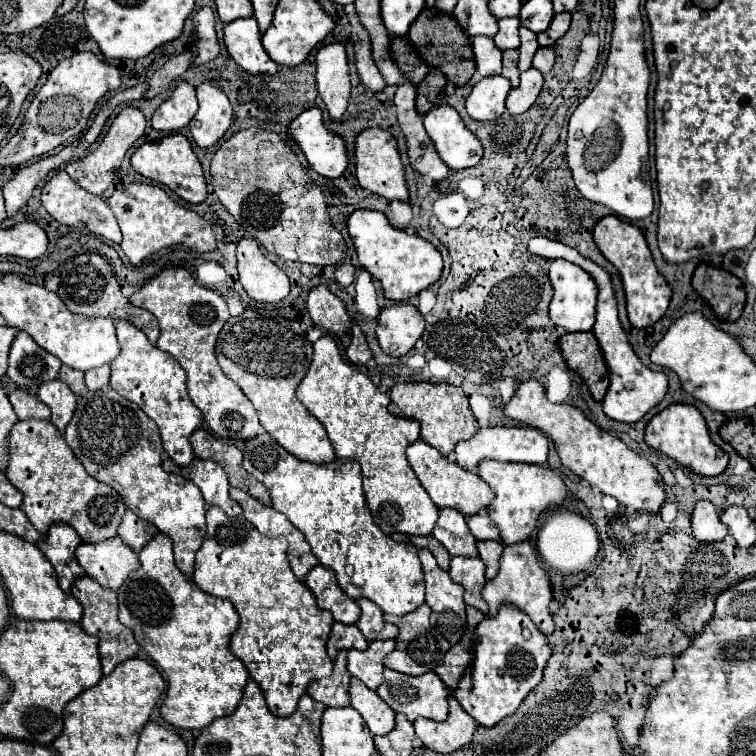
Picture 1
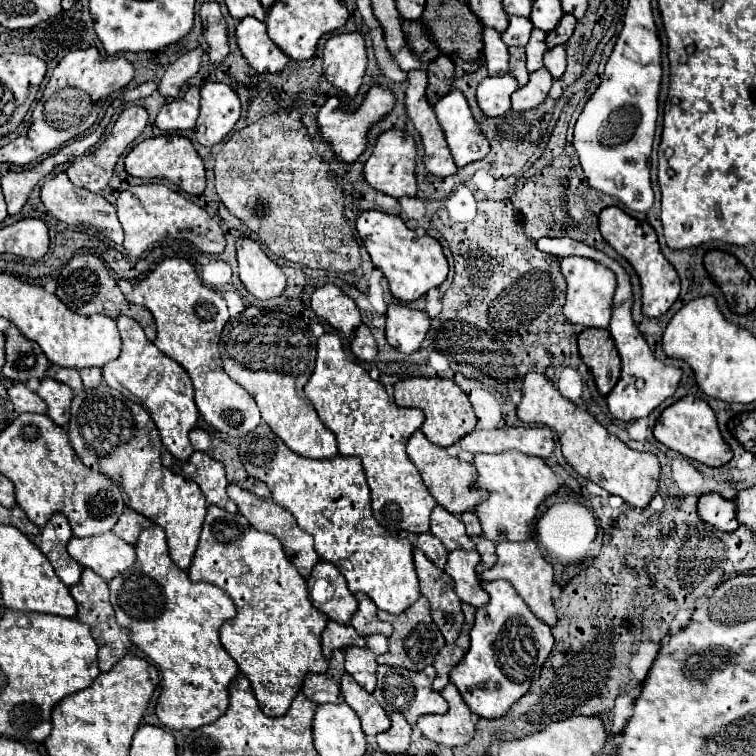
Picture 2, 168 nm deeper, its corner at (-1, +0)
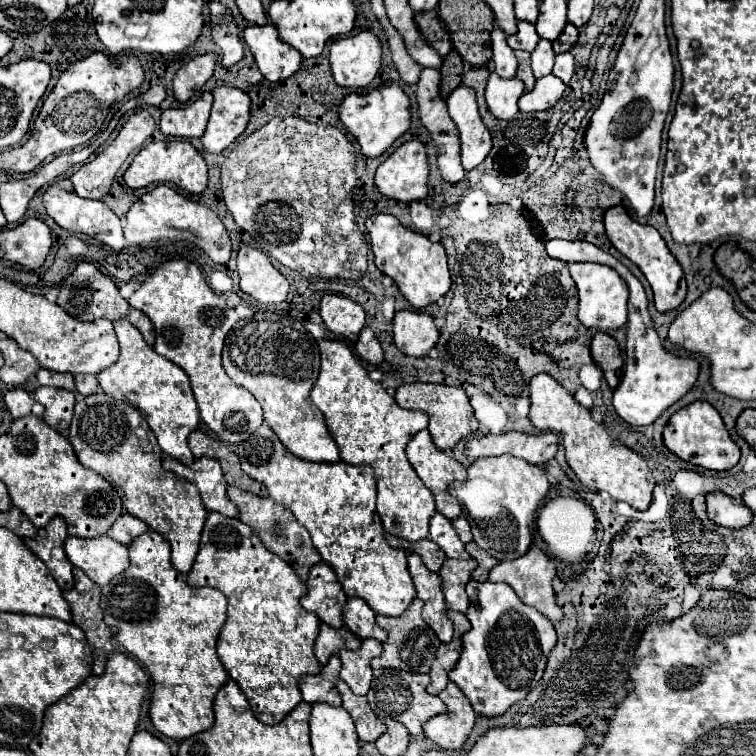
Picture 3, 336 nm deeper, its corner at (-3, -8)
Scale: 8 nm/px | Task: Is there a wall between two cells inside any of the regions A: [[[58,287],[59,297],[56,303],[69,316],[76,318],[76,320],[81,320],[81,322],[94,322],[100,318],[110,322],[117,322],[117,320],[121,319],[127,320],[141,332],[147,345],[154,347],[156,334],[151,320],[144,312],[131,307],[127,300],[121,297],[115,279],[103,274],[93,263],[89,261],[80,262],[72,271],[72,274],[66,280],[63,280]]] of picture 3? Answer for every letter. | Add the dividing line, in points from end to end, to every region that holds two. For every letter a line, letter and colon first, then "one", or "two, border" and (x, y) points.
A: one

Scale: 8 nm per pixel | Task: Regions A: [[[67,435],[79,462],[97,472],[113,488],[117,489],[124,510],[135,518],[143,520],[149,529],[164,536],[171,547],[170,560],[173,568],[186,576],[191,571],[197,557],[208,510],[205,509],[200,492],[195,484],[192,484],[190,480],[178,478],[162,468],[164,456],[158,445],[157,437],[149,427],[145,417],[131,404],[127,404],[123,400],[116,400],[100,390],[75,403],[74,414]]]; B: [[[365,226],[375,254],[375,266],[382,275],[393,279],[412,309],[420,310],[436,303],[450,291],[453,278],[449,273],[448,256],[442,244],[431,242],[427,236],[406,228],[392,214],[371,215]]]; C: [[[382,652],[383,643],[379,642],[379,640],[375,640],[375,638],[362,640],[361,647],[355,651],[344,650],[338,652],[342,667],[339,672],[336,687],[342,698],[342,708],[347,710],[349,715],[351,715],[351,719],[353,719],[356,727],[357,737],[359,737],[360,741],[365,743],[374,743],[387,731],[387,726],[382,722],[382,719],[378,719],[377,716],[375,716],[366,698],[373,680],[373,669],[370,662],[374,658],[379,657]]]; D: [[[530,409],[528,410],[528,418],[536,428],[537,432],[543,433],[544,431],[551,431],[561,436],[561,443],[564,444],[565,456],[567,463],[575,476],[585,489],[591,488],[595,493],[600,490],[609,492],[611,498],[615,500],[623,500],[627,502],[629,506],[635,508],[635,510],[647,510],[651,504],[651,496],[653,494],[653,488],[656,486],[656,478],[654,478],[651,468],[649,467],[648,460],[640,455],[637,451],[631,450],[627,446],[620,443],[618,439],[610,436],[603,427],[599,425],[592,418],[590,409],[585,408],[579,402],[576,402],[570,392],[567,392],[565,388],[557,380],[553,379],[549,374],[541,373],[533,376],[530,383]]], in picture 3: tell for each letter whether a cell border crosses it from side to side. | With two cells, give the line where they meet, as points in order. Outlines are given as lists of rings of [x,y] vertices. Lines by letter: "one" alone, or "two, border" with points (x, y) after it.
A: one
B: one
C: two, border (339, 679), (341, 678), (354, 693), (365, 696)
D: one

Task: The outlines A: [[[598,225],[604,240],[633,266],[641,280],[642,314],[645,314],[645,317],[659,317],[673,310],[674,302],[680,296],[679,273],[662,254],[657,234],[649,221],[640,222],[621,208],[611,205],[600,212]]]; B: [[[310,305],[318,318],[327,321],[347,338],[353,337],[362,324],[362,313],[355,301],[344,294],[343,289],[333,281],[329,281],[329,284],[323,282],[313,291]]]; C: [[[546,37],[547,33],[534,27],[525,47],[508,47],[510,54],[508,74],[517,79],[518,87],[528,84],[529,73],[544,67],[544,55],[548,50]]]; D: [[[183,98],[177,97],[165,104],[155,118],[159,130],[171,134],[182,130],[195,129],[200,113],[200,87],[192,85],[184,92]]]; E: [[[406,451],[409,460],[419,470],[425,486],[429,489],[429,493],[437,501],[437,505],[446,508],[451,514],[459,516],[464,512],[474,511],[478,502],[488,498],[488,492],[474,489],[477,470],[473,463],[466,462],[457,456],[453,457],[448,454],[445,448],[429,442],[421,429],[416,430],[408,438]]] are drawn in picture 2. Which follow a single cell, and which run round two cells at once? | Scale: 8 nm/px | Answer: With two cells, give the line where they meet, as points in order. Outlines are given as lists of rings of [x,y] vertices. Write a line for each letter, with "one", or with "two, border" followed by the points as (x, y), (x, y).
A: one
B: one
C: two, border (525, 47), (525, 66), (530, 72)
D: one
E: one

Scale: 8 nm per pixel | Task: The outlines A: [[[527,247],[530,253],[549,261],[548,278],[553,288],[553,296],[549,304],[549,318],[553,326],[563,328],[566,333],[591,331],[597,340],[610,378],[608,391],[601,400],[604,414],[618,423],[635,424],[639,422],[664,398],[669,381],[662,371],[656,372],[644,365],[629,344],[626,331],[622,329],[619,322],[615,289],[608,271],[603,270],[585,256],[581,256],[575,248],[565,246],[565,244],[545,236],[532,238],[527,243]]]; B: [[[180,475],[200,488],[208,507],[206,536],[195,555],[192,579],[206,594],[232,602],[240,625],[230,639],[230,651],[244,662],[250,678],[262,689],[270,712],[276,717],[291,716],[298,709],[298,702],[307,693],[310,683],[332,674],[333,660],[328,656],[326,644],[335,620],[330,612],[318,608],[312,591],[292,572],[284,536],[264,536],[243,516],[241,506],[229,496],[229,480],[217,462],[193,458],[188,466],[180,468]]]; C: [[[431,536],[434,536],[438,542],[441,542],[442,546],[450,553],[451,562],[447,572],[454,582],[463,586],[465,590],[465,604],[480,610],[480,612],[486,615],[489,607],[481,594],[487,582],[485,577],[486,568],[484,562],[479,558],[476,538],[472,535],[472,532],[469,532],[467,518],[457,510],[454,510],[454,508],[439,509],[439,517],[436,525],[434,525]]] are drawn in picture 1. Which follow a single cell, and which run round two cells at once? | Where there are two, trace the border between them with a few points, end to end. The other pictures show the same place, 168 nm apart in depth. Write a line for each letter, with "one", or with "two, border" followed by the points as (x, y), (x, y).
A: two, border (549, 261), (555, 258), (567, 259), (581, 267), (595, 281), (595, 320), (591, 331)
B: two, border (208, 508), (210, 506), (219, 507), (227, 515), (233, 517), (242, 515)
C: two, border (451, 557), (455, 555), (478, 557)

